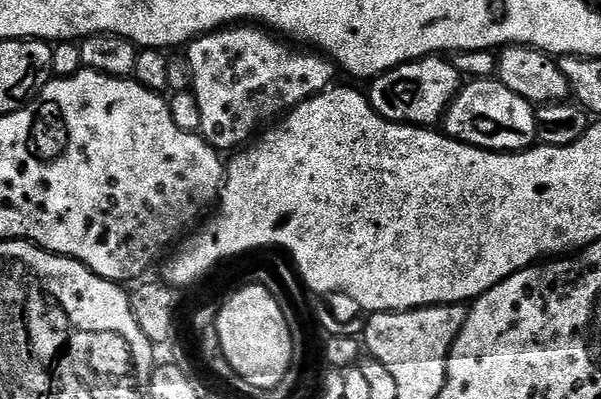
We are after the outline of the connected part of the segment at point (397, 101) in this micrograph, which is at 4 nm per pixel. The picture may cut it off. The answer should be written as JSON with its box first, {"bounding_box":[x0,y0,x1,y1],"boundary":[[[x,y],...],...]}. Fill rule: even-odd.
{"bounding_box":[369,55,464,126],"boundary":[[[433,55],[392,68],[381,76],[373,77],[369,84],[369,102],[384,119],[397,124],[434,126],[437,120],[439,123],[445,117],[447,108],[463,87],[464,80],[449,59]]]}

